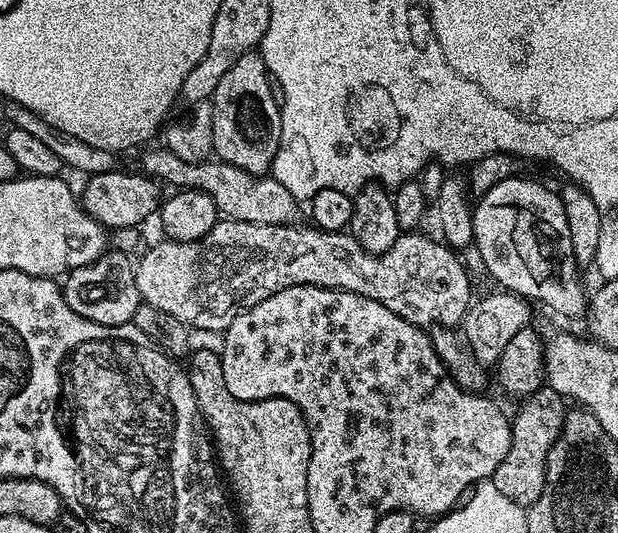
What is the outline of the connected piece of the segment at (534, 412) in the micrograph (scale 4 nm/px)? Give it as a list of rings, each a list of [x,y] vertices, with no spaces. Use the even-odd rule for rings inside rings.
[[[542,386],[520,404],[523,405],[516,410],[515,416],[513,412],[511,420],[509,454],[505,454],[501,466],[497,466],[493,479],[497,490],[501,490],[509,502],[526,510],[533,502],[537,502],[537,498],[541,498],[541,490],[545,490],[547,459],[553,442],[557,442],[563,429],[565,400],[551,388]]]

